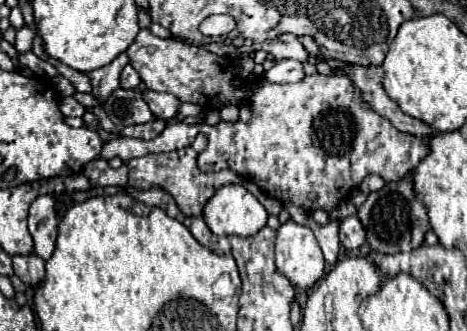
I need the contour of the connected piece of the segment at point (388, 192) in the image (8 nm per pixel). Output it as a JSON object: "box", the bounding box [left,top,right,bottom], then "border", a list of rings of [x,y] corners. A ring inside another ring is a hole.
{"box":[358,175,430,253],"border":[[[410,175],[396,183],[386,183],[380,191],[370,193],[368,199],[358,207],[358,219],[366,229],[366,241],[380,253],[412,251],[422,245],[424,233],[430,229],[426,207],[416,199]]]}

